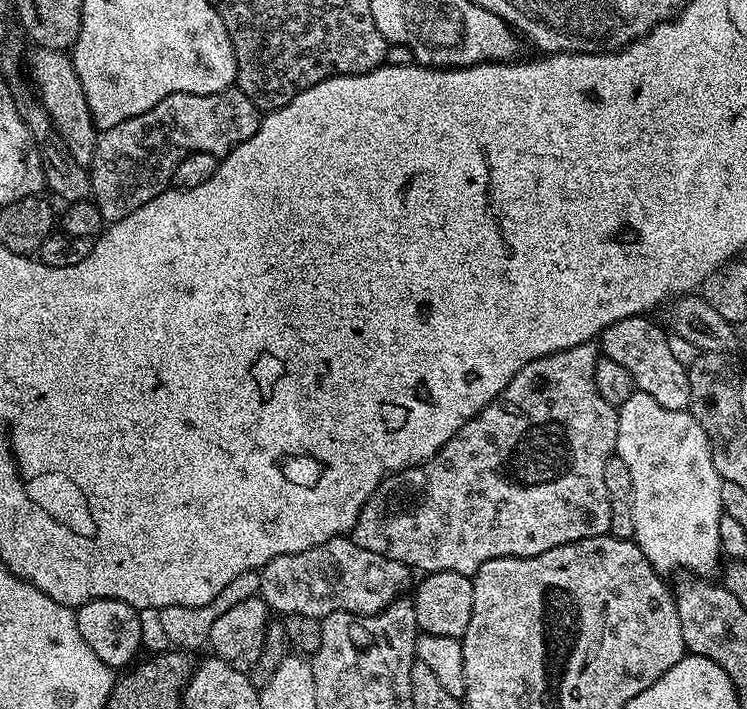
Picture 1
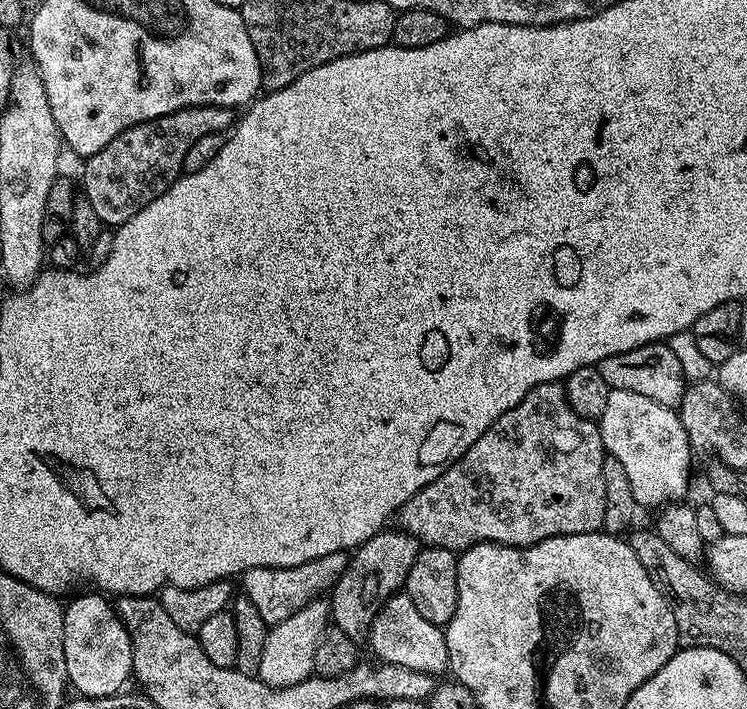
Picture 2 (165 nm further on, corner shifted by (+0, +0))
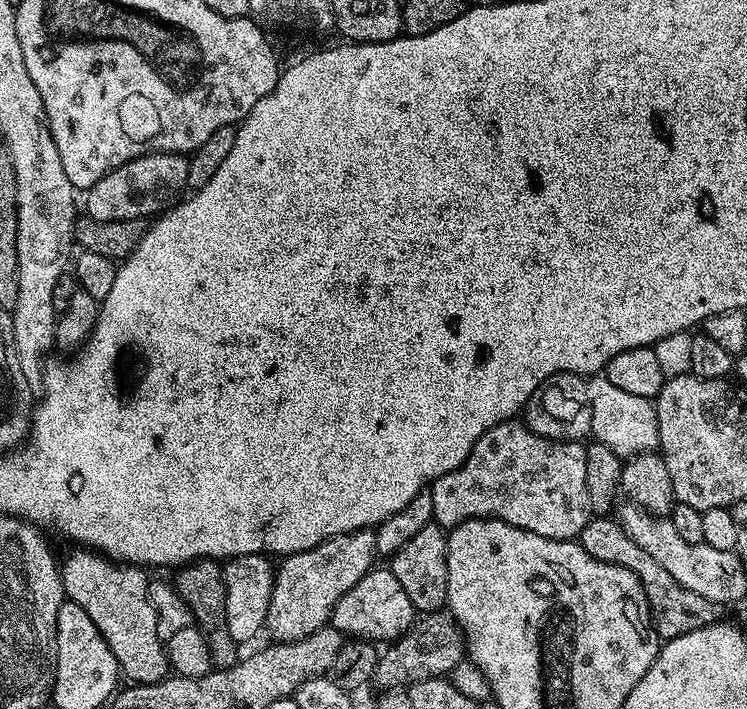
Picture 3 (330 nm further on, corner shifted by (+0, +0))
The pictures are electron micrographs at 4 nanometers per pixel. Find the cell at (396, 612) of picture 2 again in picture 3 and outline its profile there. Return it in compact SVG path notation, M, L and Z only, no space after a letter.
M373 567L371 572L365 574L338 602L332 607L330 617L331 627L337 628L347 637L359 638L369 642L391 642L400 639L405 632L413 627L414 609L406 590L394 578L391 567Z

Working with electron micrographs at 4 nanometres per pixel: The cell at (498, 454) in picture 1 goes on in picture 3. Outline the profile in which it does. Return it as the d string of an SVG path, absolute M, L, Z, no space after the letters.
M513 418L503 420L498 426L486 430L478 442L470 450L470 454L454 470L442 474L437 480L432 481L430 485L432 501L434 502L433 521L439 524L445 530L451 530L467 520L501 520L510 526L518 526L522 530L530 530L547 540L576 540L580 531L588 525L588 521L593 519L594 513L590 506L590 494L586 494L586 447L583 443L574 440L552 440L549 436L539 436L538 433L528 429L528 425L519 419Z

